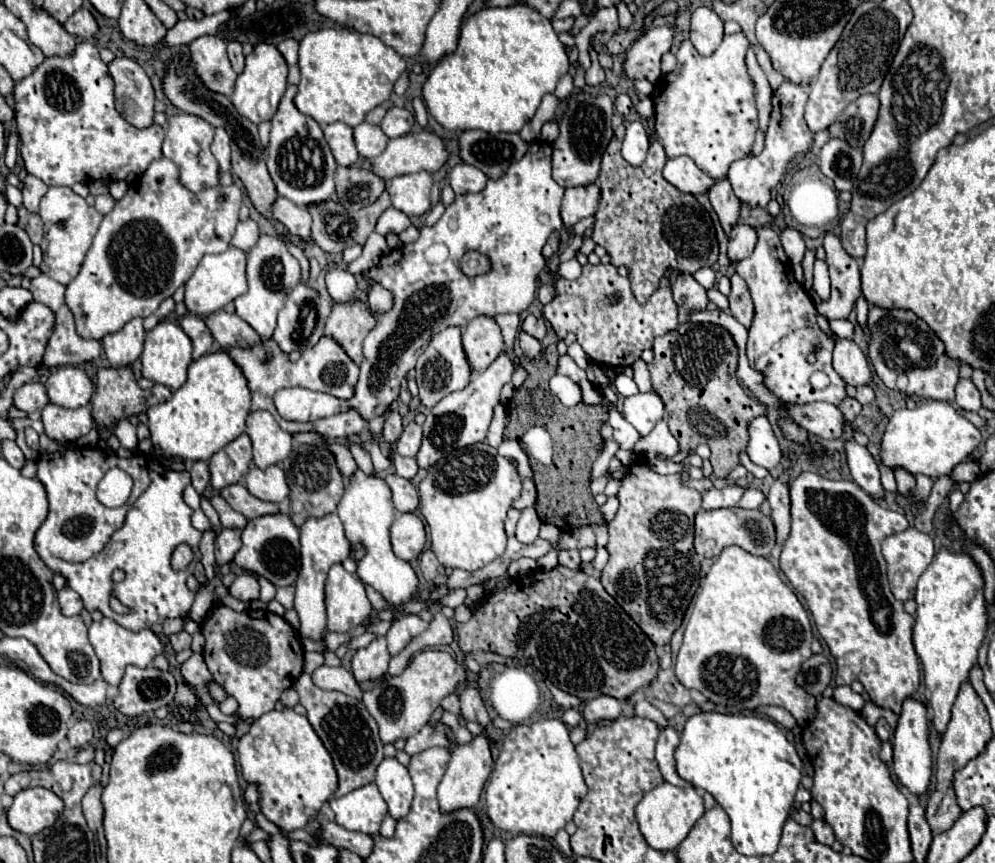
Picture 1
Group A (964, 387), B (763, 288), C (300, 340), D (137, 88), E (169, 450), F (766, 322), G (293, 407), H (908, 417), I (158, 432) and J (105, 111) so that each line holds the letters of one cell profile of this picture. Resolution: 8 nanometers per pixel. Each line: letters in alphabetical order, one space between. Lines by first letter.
A
B F
C
D
E I
G
H
J

